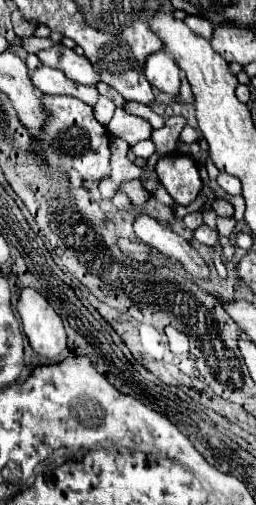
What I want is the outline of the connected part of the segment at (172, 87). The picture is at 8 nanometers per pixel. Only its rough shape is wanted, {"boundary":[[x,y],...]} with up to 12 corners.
{"boundary":[[164,49],[146,59],[146,77],[170,97],[180,93],[180,69]]}

